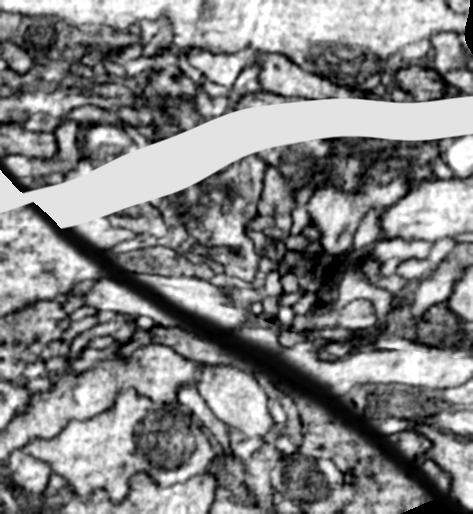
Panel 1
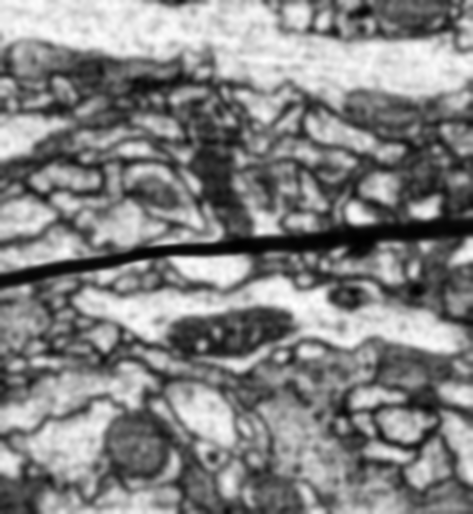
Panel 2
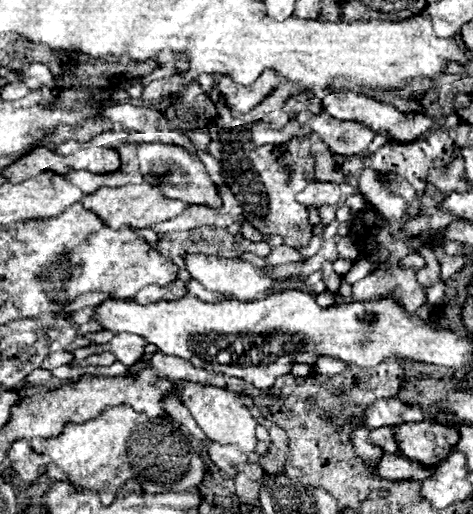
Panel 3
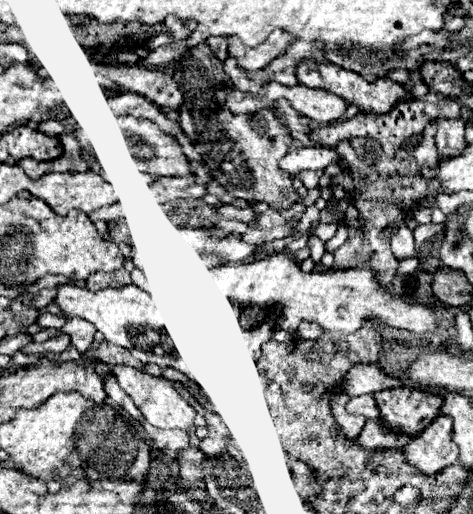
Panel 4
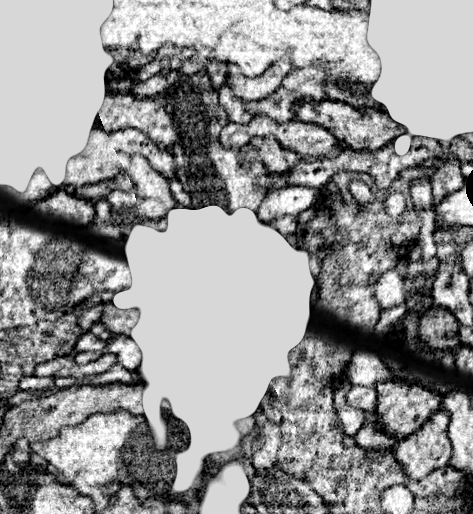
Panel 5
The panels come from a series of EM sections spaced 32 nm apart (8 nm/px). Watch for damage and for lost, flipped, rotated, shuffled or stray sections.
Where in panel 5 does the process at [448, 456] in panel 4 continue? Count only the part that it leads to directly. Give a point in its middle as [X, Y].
[428, 450]

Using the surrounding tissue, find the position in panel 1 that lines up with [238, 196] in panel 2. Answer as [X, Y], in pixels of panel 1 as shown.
[198, 206]

